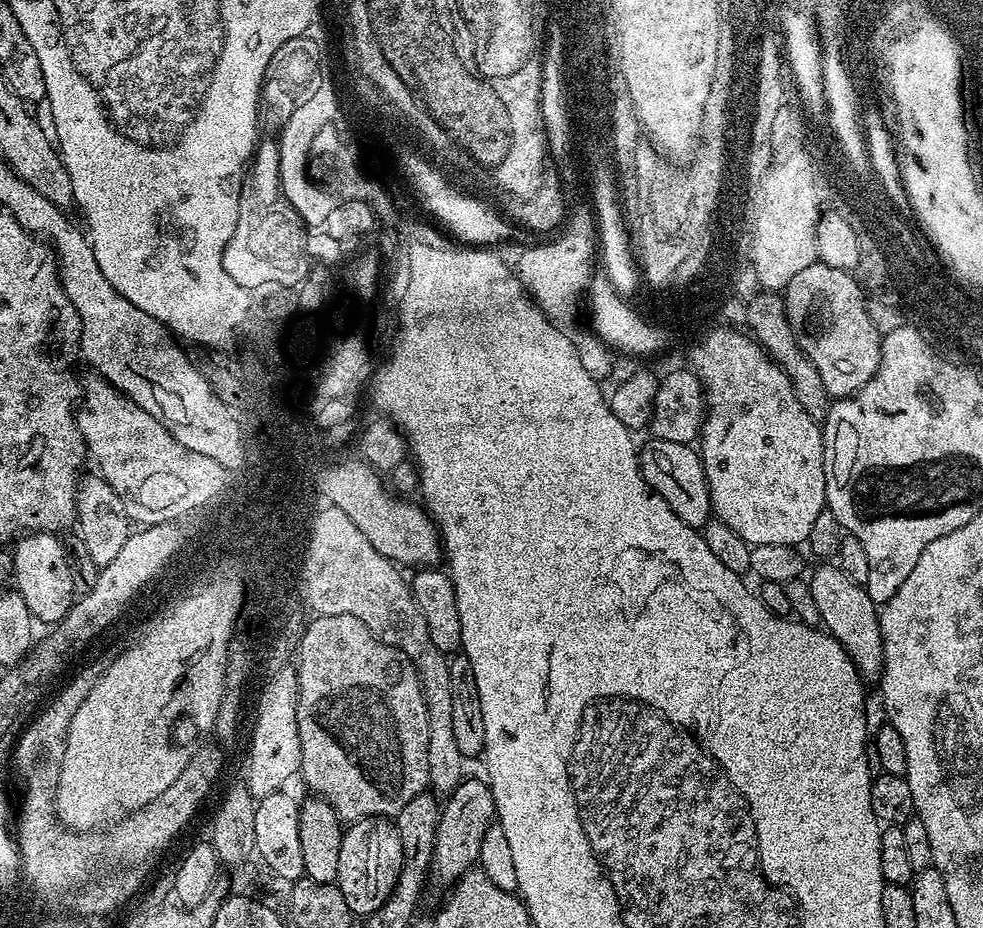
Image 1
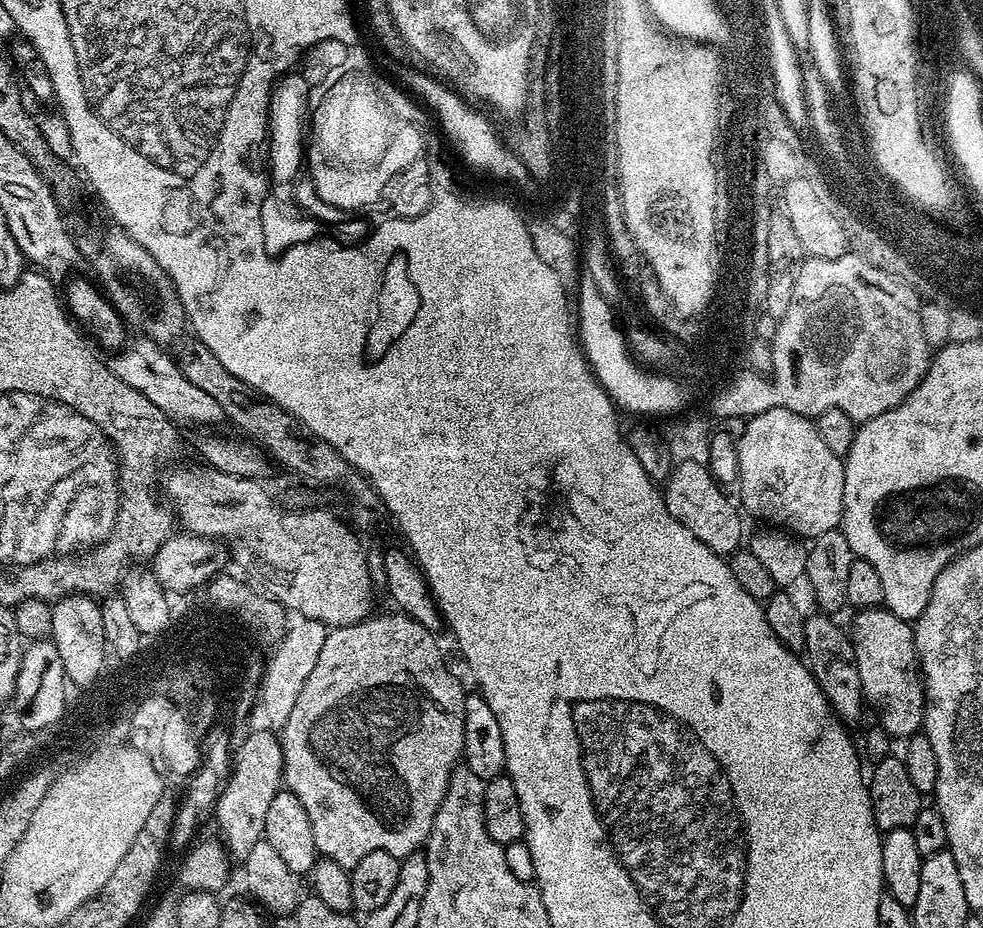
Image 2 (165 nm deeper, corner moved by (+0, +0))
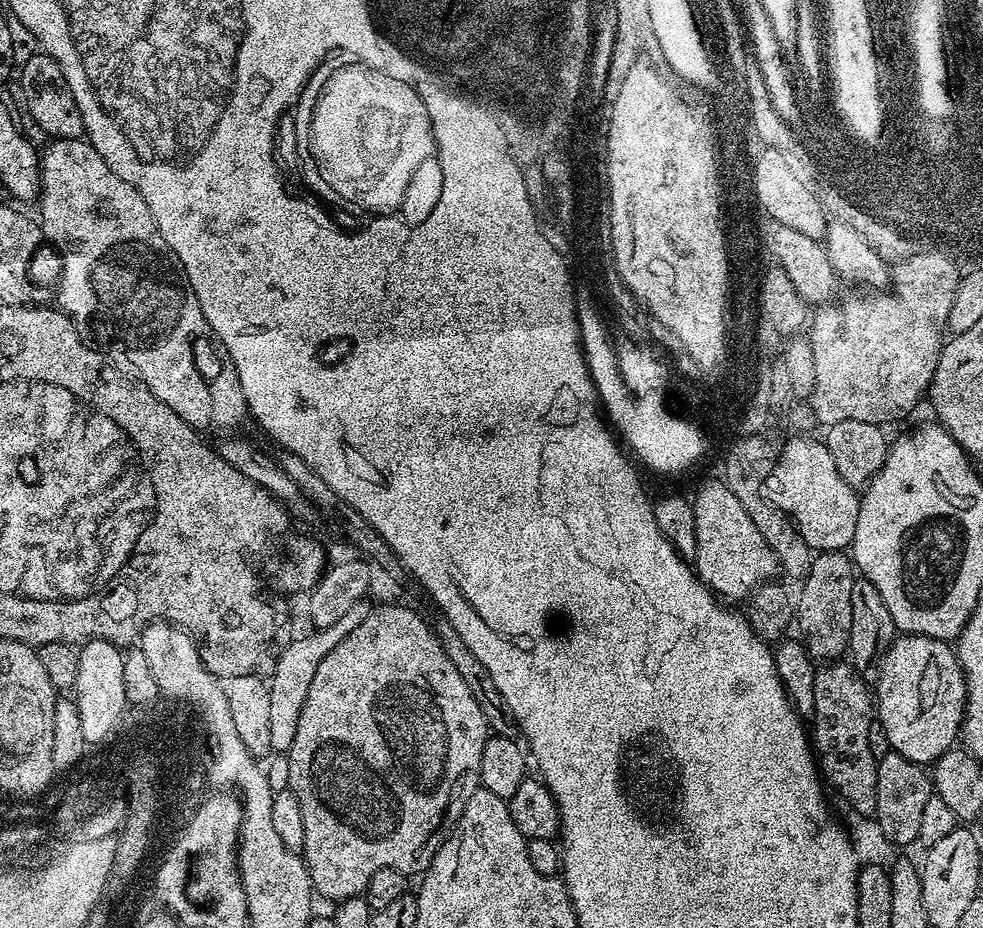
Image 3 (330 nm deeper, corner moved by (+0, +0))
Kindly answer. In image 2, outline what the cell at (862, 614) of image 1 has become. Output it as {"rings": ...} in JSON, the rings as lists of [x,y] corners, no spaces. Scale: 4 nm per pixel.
{"rings":[[[866,608],[855,613],[850,635],[854,646],[854,658],[858,662],[858,678],[862,678],[862,690],[867,707],[876,711],[875,719],[893,738],[917,735],[924,726],[924,681],[920,674],[920,655],[916,649],[913,625],[898,618],[887,608]]]}

